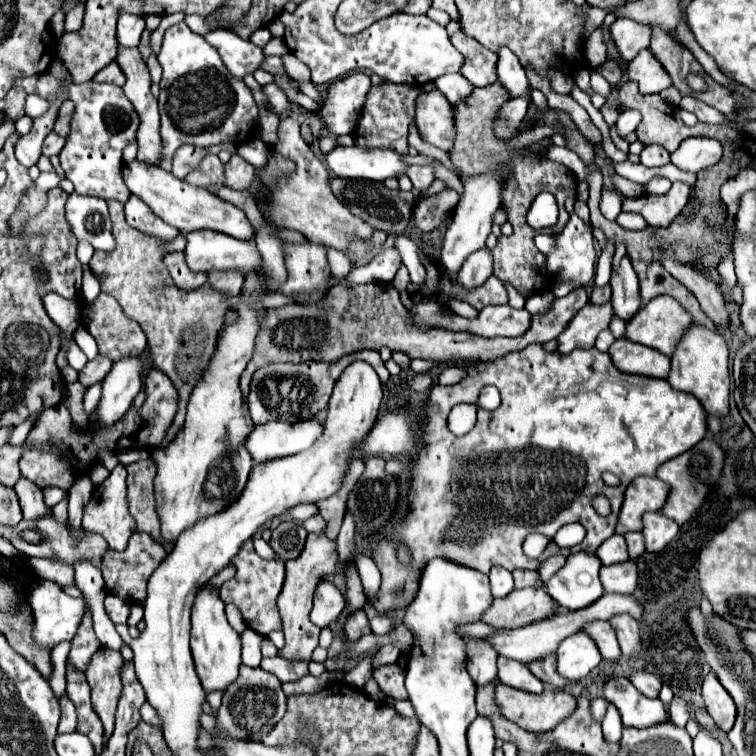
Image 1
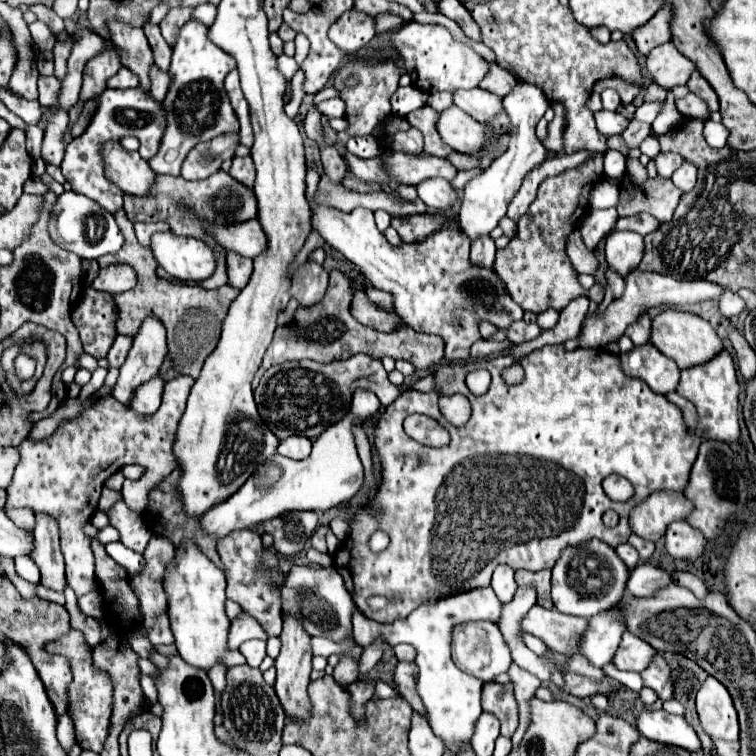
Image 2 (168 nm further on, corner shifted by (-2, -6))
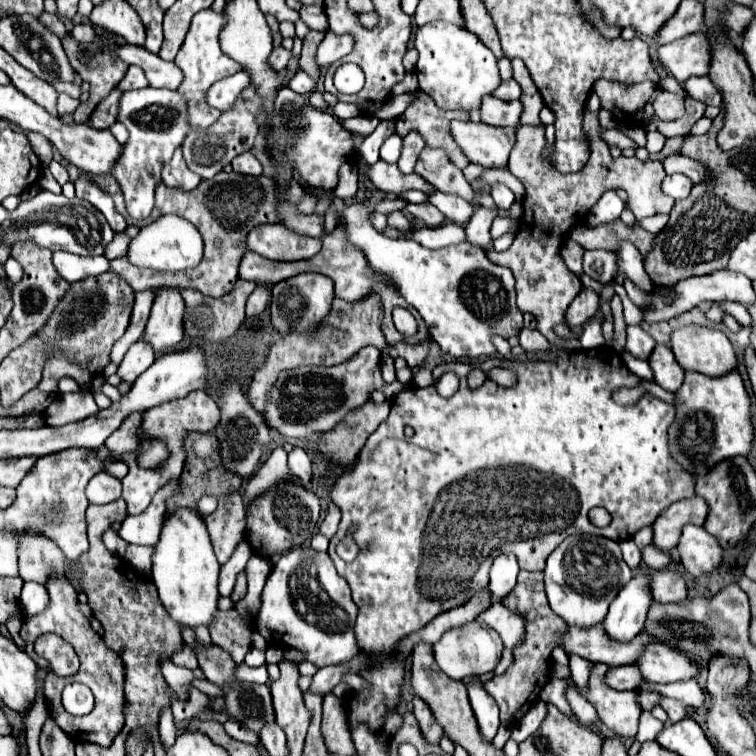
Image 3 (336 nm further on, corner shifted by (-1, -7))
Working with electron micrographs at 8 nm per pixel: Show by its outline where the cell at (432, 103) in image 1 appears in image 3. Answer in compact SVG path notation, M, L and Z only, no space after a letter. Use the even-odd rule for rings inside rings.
M453 121L449 125L453 139L461 147L461 151L467 155L471 163L479 163L481 167L505 167L509 153L515 145L515 129L511 127L493 127L485 123L473 123L473 121Z

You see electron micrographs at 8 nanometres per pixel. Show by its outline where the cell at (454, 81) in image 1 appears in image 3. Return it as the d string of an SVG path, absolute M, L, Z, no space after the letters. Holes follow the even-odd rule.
M485 95L479 107L481 121L487 125L497 125L497 127L517 127L521 111L523 111L521 101L505 103L493 95Z

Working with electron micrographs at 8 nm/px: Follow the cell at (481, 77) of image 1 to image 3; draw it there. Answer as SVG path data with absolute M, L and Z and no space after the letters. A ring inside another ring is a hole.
M509 79L509 81L501 81L501 85L493 91L495 97L503 99L503 101L513 101L513 99L519 99L521 95L521 87L515 79Z

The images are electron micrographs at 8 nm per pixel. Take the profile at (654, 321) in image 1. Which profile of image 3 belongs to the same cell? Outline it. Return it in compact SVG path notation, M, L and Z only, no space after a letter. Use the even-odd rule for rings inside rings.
M685 325L671 333L671 347L677 363L685 371L717 377L737 365L733 345L719 329Z

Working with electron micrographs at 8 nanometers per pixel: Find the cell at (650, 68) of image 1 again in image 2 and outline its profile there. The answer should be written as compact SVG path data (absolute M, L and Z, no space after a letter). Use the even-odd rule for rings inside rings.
M666 42L648 54L646 70L658 86L670 90L678 84L686 84L690 74L696 70L696 64L690 62L690 58L686 58L674 42Z

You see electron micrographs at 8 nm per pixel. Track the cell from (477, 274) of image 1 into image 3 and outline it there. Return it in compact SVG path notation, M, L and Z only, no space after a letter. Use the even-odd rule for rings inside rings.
M477 207L477 211L473 213L471 221L465 225L465 235L467 235L467 241L475 247L481 247L481 249L489 249L491 247L491 235L489 235L489 229L491 229L491 223L495 219L495 213L485 209L485 207Z

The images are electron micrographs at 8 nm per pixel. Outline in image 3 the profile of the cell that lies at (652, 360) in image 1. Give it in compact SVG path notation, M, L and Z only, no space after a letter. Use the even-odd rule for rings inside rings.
M655 345L649 355L649 365L655 375L655 383L667 391L677 391L683 383L683 369L677 365L671 349L667 345Z

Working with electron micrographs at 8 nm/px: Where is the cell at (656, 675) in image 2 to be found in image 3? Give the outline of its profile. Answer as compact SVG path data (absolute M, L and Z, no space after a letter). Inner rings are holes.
M661 697L659 705L669 713L669 723L677 723L685 717L687 713L687 705L679 699L671 699L671 697Z

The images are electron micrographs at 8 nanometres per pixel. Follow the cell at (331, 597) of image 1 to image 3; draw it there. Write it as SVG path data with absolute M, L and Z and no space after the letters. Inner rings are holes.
M297 547L281 555L267 577L261 601L253 627L267 639L267 643L301 649L317 667L341 663L361 653L353 631L357 605L351 599L349 585L337 575L327 553L313 551L311 547Z

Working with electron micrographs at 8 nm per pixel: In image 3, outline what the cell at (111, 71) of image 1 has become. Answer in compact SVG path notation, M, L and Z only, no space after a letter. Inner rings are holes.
M131 65L129 71L127 71L127 75L119 81L117 89L119 89L119 91L127 91L127 89L141 89L141 87L147 87L147 85L149 85L149 83L147 83L147 79L145 79L145 75L143 75L143 69Z

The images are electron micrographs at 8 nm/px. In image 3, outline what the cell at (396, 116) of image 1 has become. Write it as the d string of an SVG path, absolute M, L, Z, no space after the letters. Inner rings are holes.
M409 131L403 137L403 149L401 149L401 157L399 157L399 163L397 163L403 173L411 173L413 171L415 161L417 161L417 157L419 157L423 147L425 147L425 141L417 131Z

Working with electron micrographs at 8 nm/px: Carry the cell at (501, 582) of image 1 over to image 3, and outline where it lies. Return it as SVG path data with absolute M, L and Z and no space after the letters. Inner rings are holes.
M499 555L493 561L491 575L489 575L491 577L489 591L497 601L501 601L505 595L509 595L509 591L513 591L517 573L519 573L519 565L517 559L513 559L513 555Z

